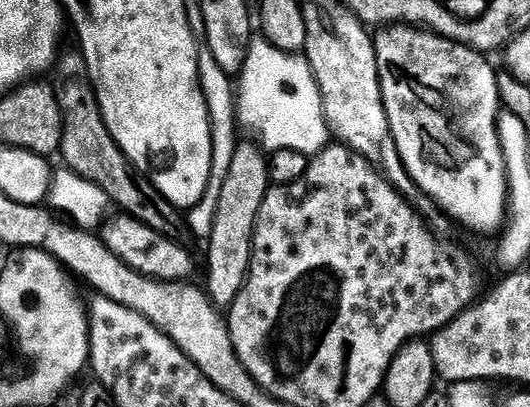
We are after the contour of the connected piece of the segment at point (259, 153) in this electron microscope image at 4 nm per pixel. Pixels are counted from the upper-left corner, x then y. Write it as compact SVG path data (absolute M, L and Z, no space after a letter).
M239 142L235 149L232 163L230 163L229 173L224 181L215 219L213 223L212 237L216 241L216 250L214 250L209 259L208 267L210 269L210 283L216 287L213 303L218 307L228 307L233 303L245 283L247 269L250 267L251 241L254 235L255 219L259 215L259 207L263 203L270 188L269 162L263 150L255 143Z

